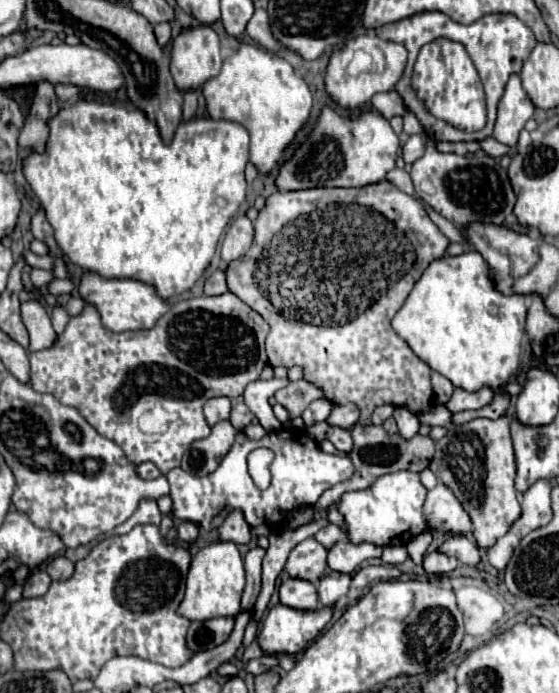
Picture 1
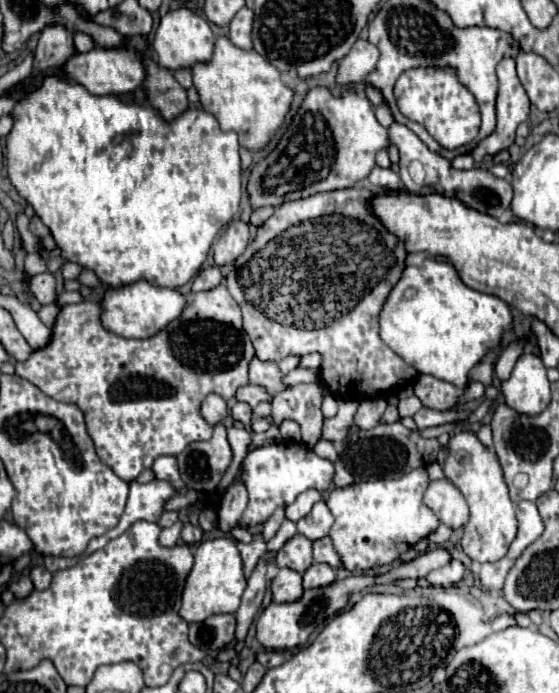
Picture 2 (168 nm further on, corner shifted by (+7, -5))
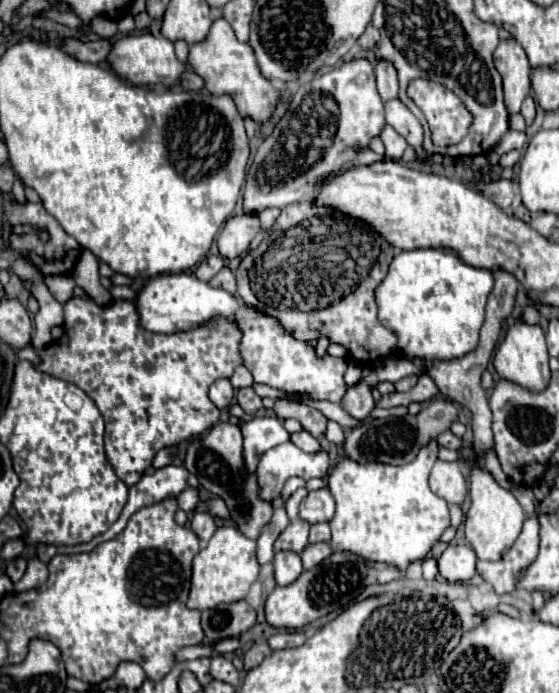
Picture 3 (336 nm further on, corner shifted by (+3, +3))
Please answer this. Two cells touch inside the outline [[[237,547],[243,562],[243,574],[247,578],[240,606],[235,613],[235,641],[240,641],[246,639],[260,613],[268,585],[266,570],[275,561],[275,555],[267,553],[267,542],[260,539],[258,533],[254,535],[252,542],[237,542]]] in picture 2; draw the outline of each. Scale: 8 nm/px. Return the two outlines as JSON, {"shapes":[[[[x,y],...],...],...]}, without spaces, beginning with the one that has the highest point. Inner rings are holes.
{"shapes":[[[[259,534],[254,535],[252,542],[245,544],[237,542],[239,555],[243,562],[243,574],[245,578],[250,578],[254,568],[259,564],[260,558],[267,553],[267,542],[260,539]]],[[[264,553],[259,564],[254,568],[241,597],[238,611],[235,613],[235,641],[245,640],[247,633],[253,628],[254,622],[260,613],[260,606],[268,585],[265,577],[269,565],[275,561],[275,555]]]]}

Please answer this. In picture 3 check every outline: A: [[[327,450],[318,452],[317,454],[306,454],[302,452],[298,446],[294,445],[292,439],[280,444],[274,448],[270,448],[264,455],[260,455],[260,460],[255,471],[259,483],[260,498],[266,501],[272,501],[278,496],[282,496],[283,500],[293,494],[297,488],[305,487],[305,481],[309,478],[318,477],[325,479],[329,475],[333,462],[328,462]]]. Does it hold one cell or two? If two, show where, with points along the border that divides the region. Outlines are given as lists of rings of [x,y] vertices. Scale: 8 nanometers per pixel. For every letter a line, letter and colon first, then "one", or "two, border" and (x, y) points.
A: two, border (305, 480), (298, 475), (292, 476), (283, 485), (281, 495)

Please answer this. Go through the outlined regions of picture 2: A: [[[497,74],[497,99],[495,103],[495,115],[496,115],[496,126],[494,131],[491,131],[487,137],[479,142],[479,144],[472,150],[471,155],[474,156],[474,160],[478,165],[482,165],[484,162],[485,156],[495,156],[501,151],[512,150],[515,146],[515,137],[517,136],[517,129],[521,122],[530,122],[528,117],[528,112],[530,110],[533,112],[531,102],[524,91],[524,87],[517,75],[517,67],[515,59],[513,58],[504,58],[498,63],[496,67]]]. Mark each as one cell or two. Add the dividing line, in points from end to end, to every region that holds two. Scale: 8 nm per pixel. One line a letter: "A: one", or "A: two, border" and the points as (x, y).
A: one

